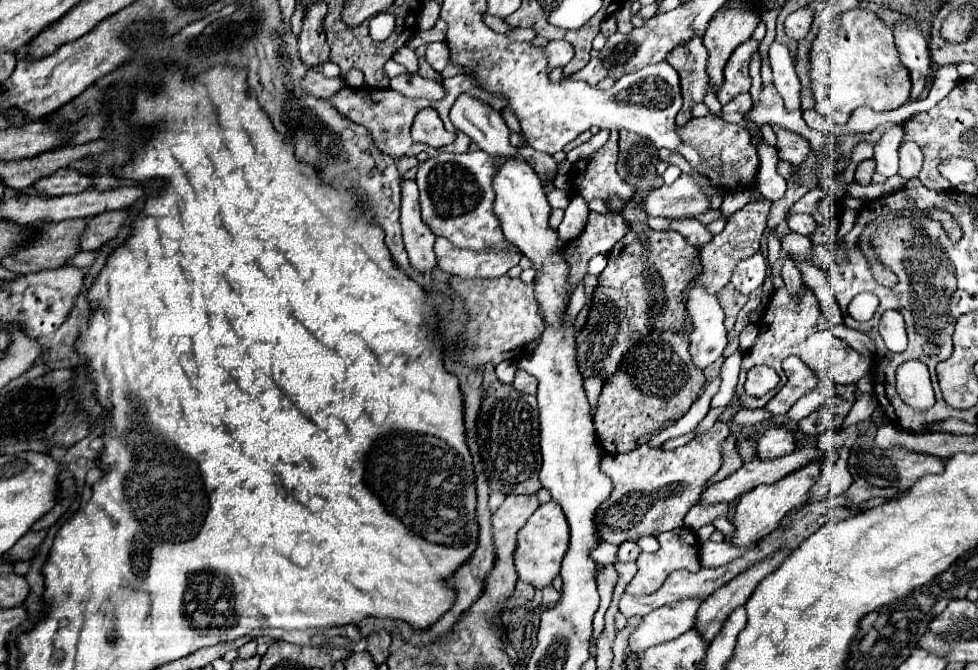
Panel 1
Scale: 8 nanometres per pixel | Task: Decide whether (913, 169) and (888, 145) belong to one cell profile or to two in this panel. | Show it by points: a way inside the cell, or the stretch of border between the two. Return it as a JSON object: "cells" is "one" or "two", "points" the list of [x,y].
{"cells":"two","points":[[898,174],[898,147],[903,140]]}

